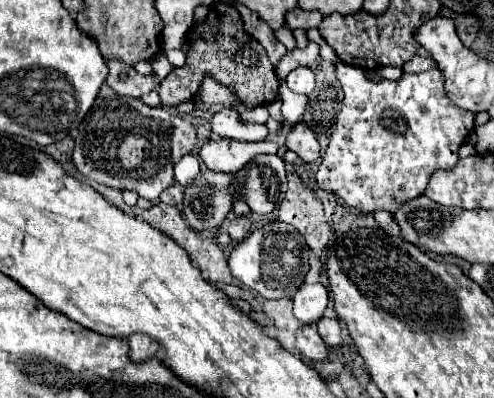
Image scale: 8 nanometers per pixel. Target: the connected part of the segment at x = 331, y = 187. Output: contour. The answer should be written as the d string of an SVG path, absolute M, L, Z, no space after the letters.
M336 62L336 76L344 90L344 102L330 134L326 156L316 172L322 190L338 194L348 206L366 214L374 210L396 210L402 202L424 194L428 180L438 170L450 170L458 162L458 150L472 132L474 114L456 108L444 92L444 76L432 68L422 74L402 74L400 80L372 82L362 68Z

